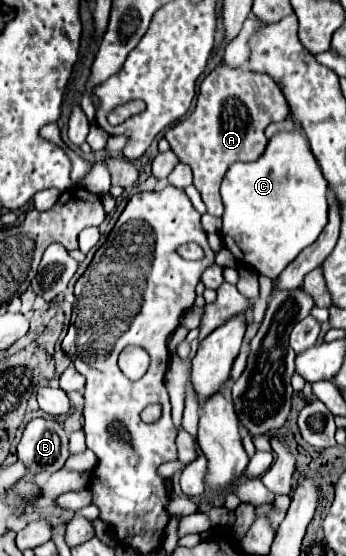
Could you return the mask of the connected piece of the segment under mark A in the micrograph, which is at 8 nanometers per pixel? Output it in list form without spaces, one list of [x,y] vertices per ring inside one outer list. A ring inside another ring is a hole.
[[[217,66],[199,86],[195,110],[165,132],[171,150],[181,162],[193,170],[193,184],[201,192],[201,198],[211,216],[223,214],[223,202],[219,194],[221,180],[231,164],[257,160],[267,146],[265,128],[271,122],[281,122],[289,116],[289,106],[275,82],[267,74],[253,74],[243,68]]]

